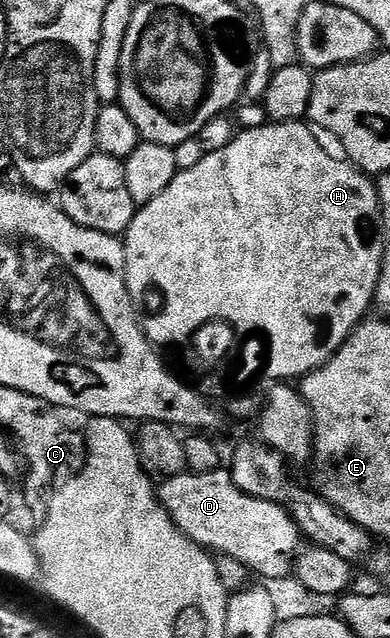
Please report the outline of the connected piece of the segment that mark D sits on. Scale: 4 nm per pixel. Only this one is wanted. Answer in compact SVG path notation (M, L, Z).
M221 468L209 474L175 474L172 478L163 479L158 497L162 509L172 517L172 523L191 542L197 542L213 555L234 556L234 560L246 564L246 568L253 575L261 574L264 578L284 578L287 574L289 577L293 573L294 555L302 542L302 535L296 522L280 502L267 502L239 490L232 483L231 473L227 469Z

